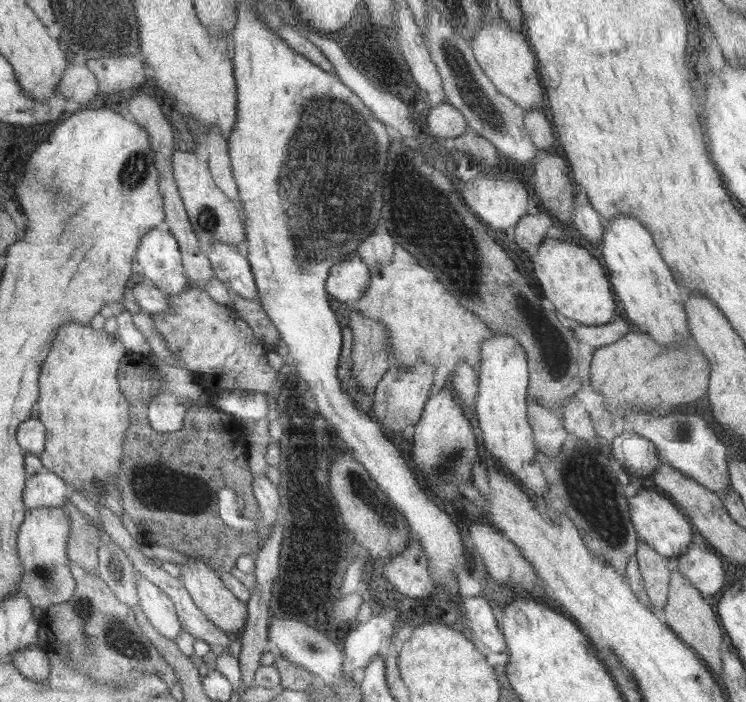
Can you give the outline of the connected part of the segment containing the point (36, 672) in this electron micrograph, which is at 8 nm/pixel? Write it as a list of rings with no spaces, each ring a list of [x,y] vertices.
[[[37,644],[17,652],[11,664],[33,682],[47,682],[51,680],[51,674],[53,674],[53,660],[49,652],[47,650],[43,652],[43,648]]]

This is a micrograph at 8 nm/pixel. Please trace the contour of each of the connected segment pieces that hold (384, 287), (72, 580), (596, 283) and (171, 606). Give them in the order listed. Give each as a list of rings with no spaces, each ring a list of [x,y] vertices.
[[[397,246],[391,266],[373,268],[373,282],[365,298],[353,302],[349,308],[359,310],[365,318],[381,320],[389,328],[389,346],[395,366],[445,366],[451,372],[449,382],[465,360],[479,372],[483,342],[495,336],[483,318],[467,310],[461,300],[441,284],[437,274],[421,266],[419,260],[403,246]]]
[[[31,508],[27,510],[25,524],[19,534],[21,562],[25,564],[25,590],[31,602],[39,608],[49,610],[51,606],[61,606],[75,596],[77,578],[69,566],[69,540],[73,532],[73,520],[65,508]]]
[[[551,234],[541,246],[533,260],[533,270],[541,282],[543,296],[555,306],[561,318],[585,324],[585,326],[605,326],[617,322],[617,292],[613,288],[611,276],[587,248],[573,244],[569,238],[557,238]]]
[[[143,574],[137,576],[139,576],[141,610],[145,612],[147,620],[159,630],[159,638],[175,640],[181,632],[185,632],[175,600],[147,576]]]

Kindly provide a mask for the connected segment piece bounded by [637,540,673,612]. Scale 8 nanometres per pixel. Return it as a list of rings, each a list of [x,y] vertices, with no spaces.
[[[641,540],[637,560],[641,566],[641,572],[645,576],[645,586],[651,602],[663,612],[669,604],[671,596],[671,580],[673,580],[673,570],[671,570],[671,560],[663,558],[657,554],[647,542]]]

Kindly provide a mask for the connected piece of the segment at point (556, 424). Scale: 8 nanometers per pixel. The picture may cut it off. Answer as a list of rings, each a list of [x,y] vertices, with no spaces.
[[[537,402],[529,404],[529,420],[533,424],[533,432],[537,438],[539,452],[555,458],[563,452],[563,446],[569,438],[569,432],[563,426],[561,414],[539,406]]]

